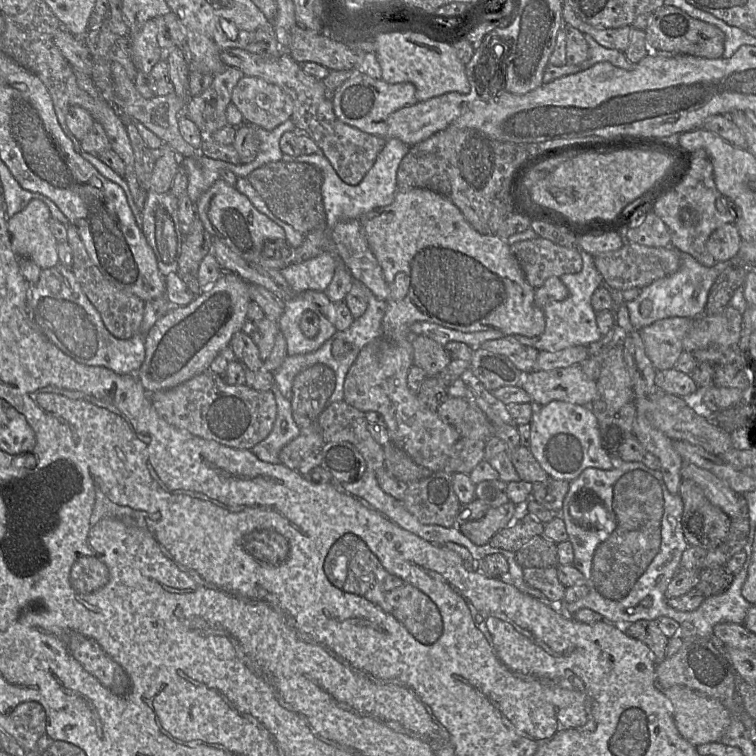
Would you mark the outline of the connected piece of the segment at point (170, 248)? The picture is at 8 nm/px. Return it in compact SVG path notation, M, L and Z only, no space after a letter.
M148 191L142 210L142 232L153 249L160 273L166 277L178 273L183 234L179 215L179 199L170 192Z

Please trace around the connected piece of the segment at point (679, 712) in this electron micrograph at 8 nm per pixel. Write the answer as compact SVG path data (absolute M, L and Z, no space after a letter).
M687 687L662 690L672 705L676 727L694 746L718 742L731 723L731 714L718 700Z

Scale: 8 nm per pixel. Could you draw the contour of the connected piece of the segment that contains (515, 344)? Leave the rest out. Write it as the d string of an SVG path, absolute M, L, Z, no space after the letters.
M513 338L489 340L480 345L480 348L507 357L523 374L535 370L535 362L539 351L525 346Z

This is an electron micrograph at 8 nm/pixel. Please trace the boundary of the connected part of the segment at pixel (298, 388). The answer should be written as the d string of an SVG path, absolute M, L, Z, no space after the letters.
M315 364L295 376L292 386L292 416L299 428L316 424L319 415L328 406L336 385L334 371L324 364Z

